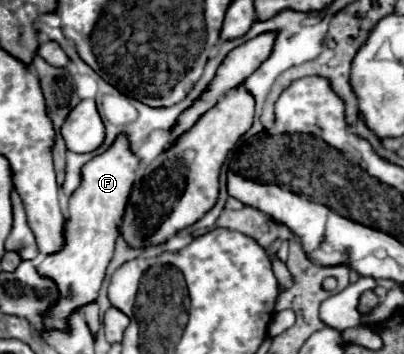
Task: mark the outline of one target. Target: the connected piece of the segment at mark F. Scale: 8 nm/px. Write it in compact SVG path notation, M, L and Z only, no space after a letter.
M119 133L113 145L93 157L81 169L81 185L69 197L65 211L63 247L57 253L45 255L41 263L41 275L55 279L61 301L45 315L45 327L67 327L67 315L73 309L97 299L97 291L105 277L105 269L113 257L115 241L119 237L119 225L125 215L125 207L135 183L135 171L139 169L139 157L131 151L125 133Z

